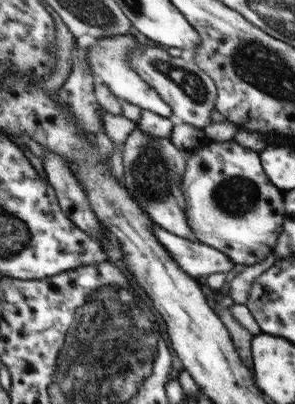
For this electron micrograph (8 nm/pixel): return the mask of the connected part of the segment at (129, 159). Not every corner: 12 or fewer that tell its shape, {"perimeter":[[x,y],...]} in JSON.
{"perimeter":[[137,125],[124,186],[150,219],[197,242],[186,219],[188,153]]}

